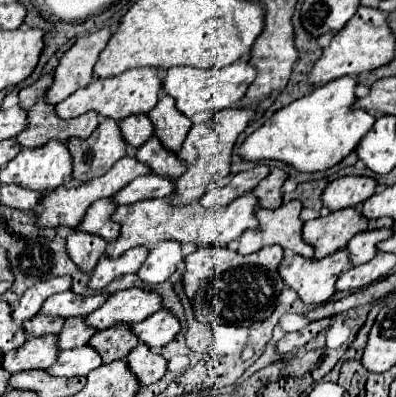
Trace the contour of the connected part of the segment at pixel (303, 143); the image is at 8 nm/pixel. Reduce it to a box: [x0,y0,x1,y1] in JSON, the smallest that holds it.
[240,76,376,172]

